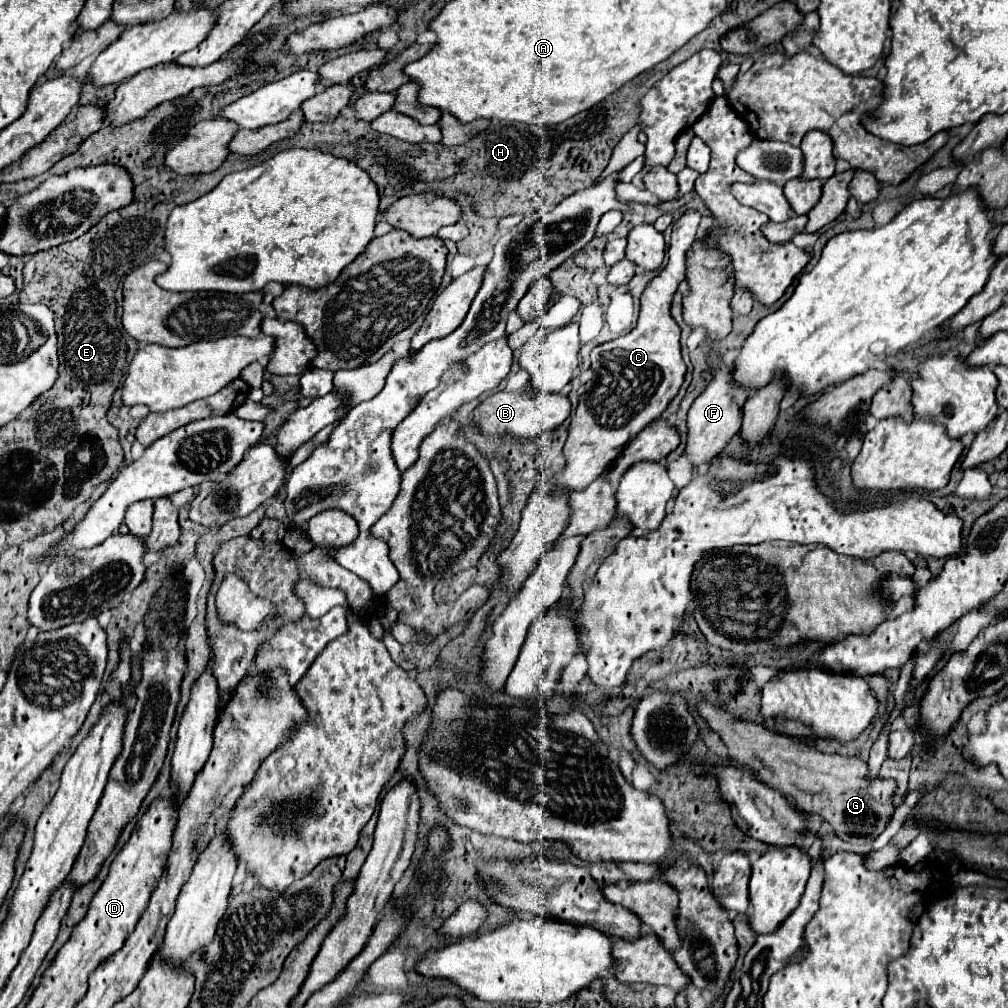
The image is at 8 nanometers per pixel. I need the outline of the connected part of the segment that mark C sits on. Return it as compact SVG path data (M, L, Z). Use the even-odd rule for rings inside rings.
M686 209L672 225L672 239L668 249L668 265L660 271L642 293L642 309L636 329L630 333L602 343L592 349L594 377L584 385L576 413L570 421L568 441L564 445L566 467L554 483L556 495L582 491L596 477L600 477L624 451L624 447L676 397L686 365L680 357L680 327L670 317L670 301L678 283L686 277L686 253L698 237L700 211Z

